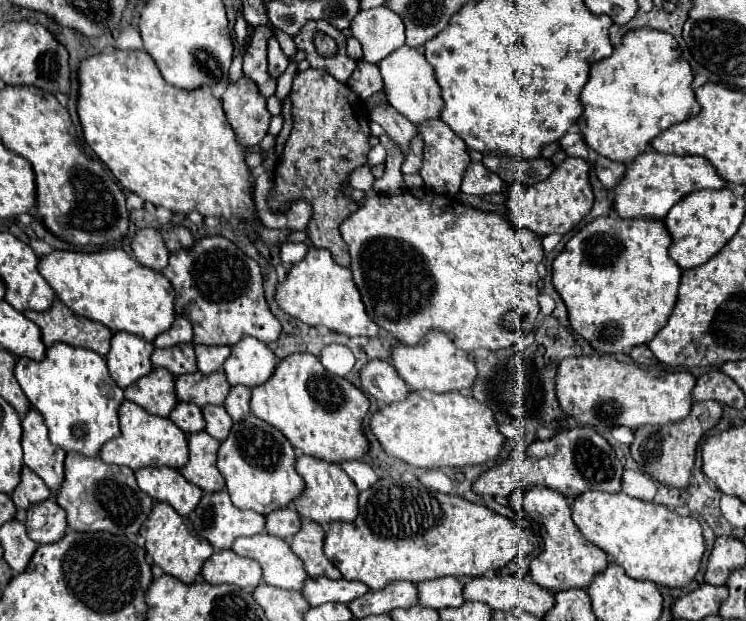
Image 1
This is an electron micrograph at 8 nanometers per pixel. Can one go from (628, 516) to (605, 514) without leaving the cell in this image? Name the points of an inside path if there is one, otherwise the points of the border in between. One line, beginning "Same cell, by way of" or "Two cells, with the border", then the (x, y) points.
Same cell, by way of (618, 520), (604, 516)

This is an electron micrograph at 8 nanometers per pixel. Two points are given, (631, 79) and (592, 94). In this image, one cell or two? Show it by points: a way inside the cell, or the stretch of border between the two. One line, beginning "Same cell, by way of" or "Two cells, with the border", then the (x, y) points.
Same cell, by way of (612, 91)

